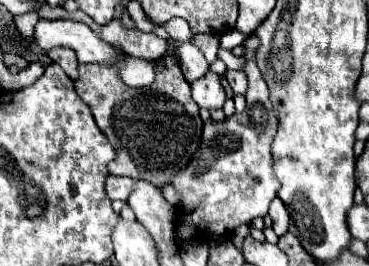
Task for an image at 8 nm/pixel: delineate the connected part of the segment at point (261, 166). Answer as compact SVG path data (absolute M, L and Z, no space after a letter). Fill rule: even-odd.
M249 35L243 41L243 71L227 71L225 77L233 89L233 95L245 95L247 107L239 115L235 113L223 123L205 123L201 147L191 165L173 177L173 187L181 193L181 221L193 223L197 231L213 235L229 235L237 225L251 223L255 217L265 217L271 199L277 195L279 183L273 175L271 143L277 133L275 109L269 101L269 89L261 79L255 65L255 51L259 39ZM249 81L249 89L245 93Z

